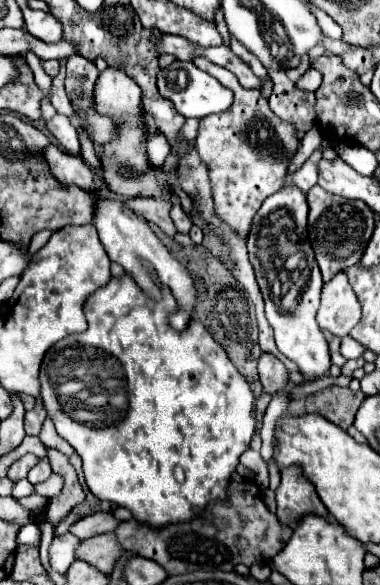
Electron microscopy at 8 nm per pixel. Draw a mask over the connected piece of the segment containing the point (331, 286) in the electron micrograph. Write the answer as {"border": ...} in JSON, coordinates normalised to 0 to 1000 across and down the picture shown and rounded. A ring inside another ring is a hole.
{"border":[[[889,465],[847,492],[847,513],[837,526],[837,557],[879,574],[916,574],[947,550],[947,516],[916,485],[911,465]]]}

